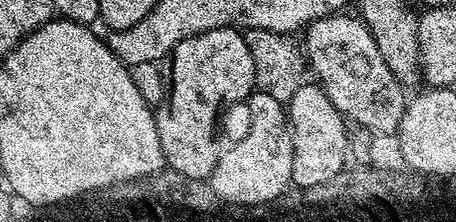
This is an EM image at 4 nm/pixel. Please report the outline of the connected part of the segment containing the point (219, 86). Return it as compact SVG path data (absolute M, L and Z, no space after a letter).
M233 27L214 29L208 33L199 34L182 41L169 55L168 68L165 75L172 77L172 91L169 92L168 107L162 106L155 109L157 132L159 136L159 153L175 173L190 176L193 180L209 177L215 157L208 156L208 136L210 130L217 129L218 119L223 109L233 102L247 99L253 93L255 80L254 60L252 53L244 41L243 35Z

